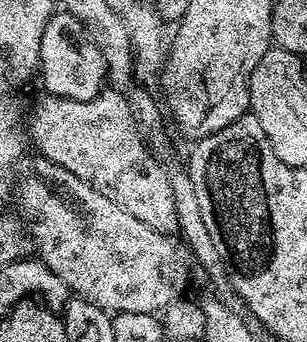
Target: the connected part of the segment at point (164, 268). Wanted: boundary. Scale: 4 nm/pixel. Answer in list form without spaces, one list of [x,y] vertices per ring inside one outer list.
[[[46,159],[34,163],[29,180],[25,180],[25,188],[21,188],[21,208],[25,208],[25,216],[29,216],[29,224],[33,225],[32,236],[37,236],[36,259],[54,272],[74,297],[91,302],[110,314],[157,314],[186,293],[189,260],[173,241],[174,237],[151,230],[151,226],[127,214],[123,206],[115,206],[111,198],[99,194],[87,181],[71,174],[71,170]]]

